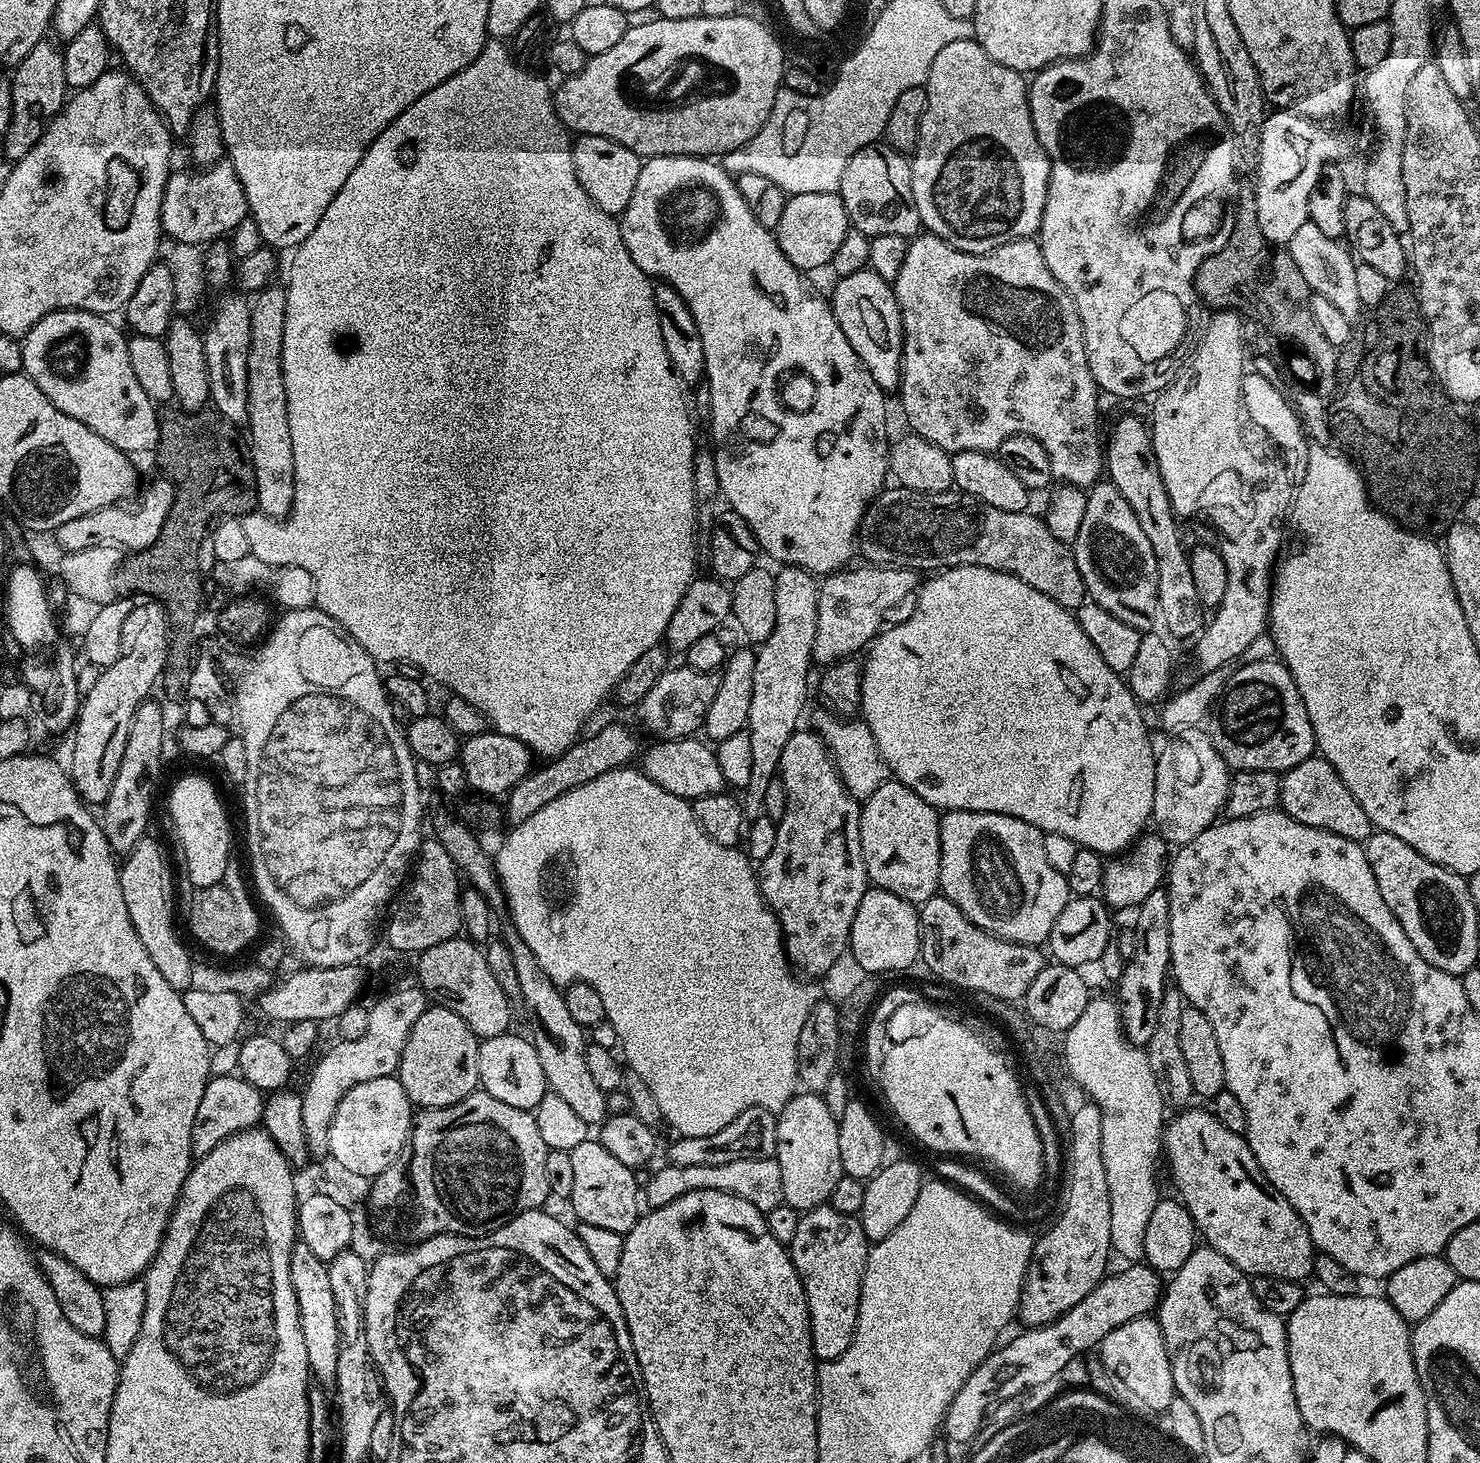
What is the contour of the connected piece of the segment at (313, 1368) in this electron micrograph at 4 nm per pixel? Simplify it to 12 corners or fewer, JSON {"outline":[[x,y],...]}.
{"outline":[[293,1244],[290,1286],[298,1298],[309,1373],[338,1374],[338,1314],[328,1261]]}

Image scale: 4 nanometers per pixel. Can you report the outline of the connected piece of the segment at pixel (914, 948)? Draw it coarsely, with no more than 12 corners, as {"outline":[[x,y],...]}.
{"outline":[[870,886],[849,949],[867,974],[920,960],[917,905]]}

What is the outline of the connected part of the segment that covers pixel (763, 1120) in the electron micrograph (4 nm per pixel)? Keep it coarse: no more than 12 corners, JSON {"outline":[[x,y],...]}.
{"outline":[[750,1107],[716,1134],[677,1137],[667,1161],[774,1158],[777,1115]]}

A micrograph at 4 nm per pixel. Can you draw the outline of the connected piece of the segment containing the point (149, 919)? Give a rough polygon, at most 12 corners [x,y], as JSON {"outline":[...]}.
{"outline":[[145,838],[119,865],[130,922],[177,990],[194,956],[176,933],[168,852]]}

